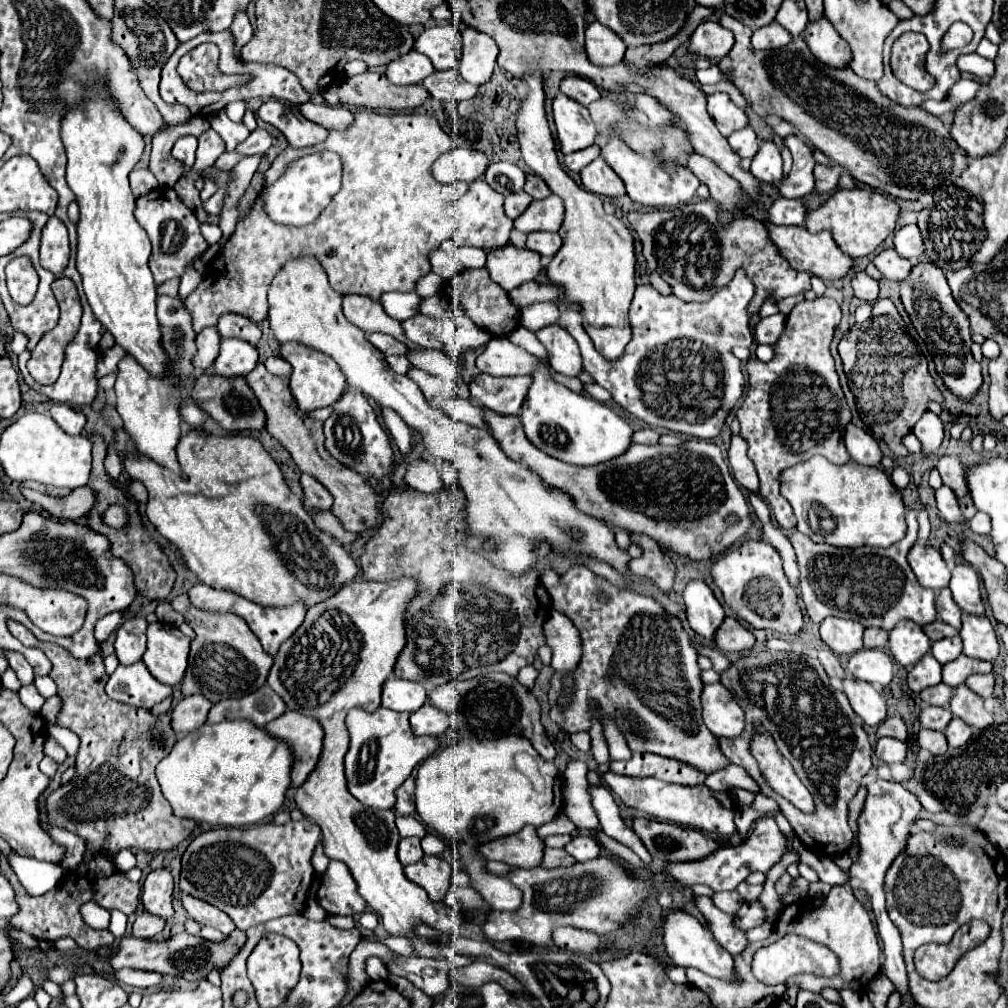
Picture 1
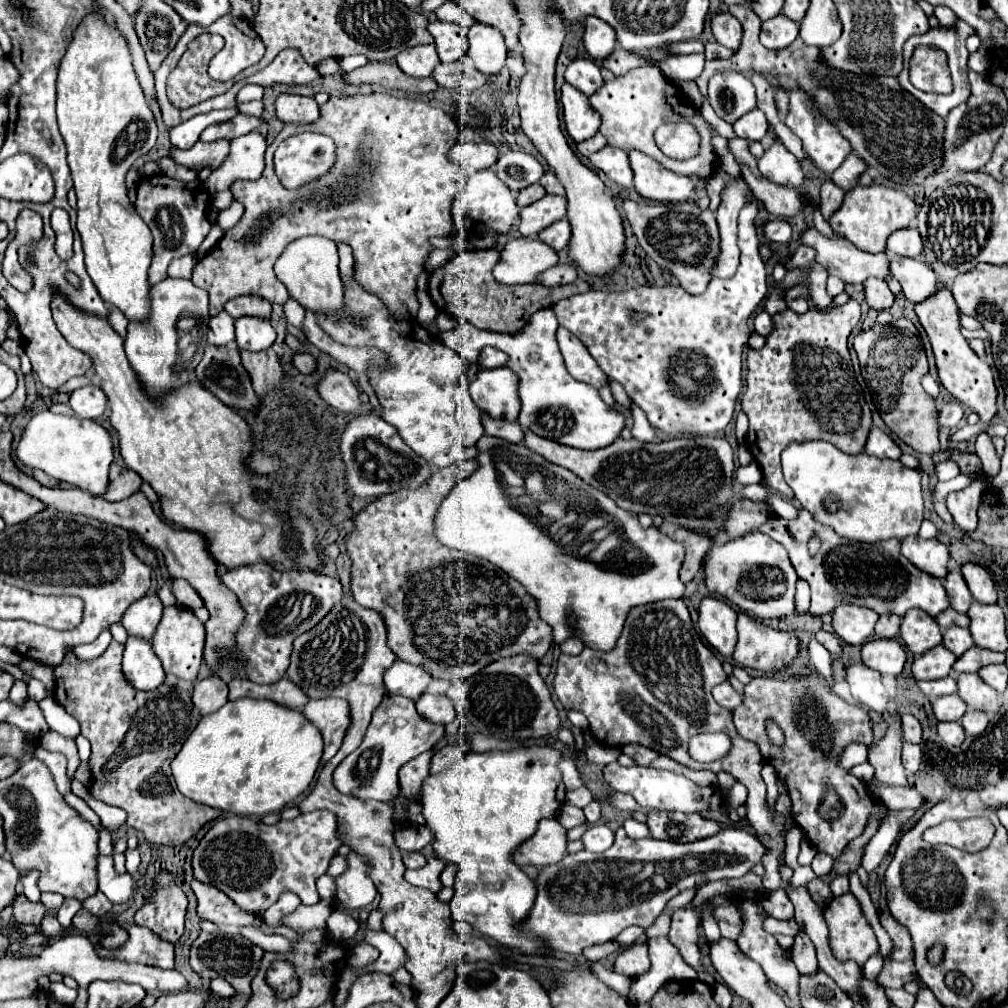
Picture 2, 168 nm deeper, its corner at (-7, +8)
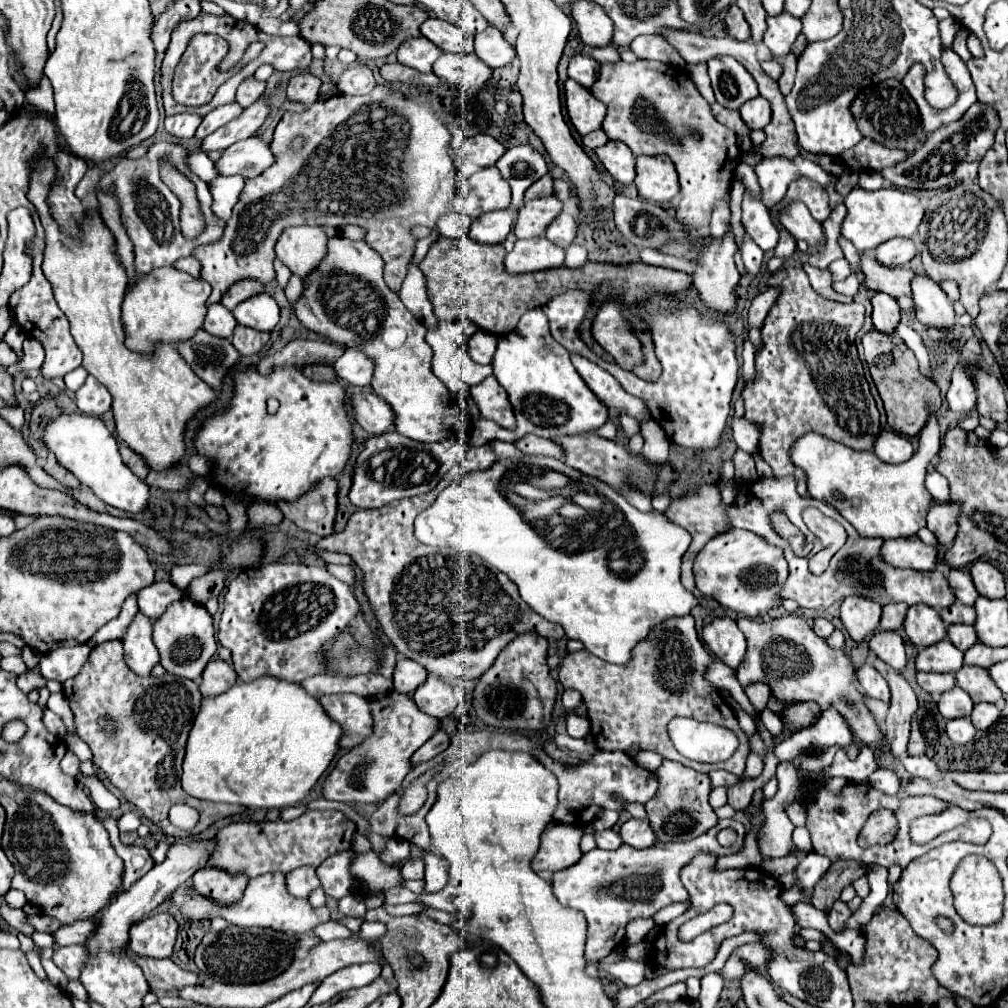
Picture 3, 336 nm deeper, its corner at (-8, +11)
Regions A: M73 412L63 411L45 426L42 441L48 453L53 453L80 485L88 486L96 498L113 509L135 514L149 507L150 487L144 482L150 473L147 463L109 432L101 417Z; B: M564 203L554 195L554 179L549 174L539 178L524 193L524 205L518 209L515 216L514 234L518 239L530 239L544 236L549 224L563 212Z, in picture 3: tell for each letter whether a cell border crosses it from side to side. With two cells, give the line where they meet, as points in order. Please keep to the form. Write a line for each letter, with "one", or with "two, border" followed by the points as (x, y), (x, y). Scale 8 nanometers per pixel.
A: two, border (119, 441), (117, 446), (121, 460), (143, 481)
B: two, border (553, 195), (529, 199), (524, 203)

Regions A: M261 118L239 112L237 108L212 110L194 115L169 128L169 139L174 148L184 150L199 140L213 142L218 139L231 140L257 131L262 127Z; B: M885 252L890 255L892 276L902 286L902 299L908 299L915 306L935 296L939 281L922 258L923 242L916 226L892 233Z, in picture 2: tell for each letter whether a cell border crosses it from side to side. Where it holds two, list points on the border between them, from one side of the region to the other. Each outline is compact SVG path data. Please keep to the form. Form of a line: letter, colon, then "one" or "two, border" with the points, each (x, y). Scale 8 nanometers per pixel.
A: two, border (238, 113), (228, 119), (210, 124), (201, 132), (198, 137), (199, 139)
B: two, border (890, 255), (894, 253), (897, 255), (921, 257)

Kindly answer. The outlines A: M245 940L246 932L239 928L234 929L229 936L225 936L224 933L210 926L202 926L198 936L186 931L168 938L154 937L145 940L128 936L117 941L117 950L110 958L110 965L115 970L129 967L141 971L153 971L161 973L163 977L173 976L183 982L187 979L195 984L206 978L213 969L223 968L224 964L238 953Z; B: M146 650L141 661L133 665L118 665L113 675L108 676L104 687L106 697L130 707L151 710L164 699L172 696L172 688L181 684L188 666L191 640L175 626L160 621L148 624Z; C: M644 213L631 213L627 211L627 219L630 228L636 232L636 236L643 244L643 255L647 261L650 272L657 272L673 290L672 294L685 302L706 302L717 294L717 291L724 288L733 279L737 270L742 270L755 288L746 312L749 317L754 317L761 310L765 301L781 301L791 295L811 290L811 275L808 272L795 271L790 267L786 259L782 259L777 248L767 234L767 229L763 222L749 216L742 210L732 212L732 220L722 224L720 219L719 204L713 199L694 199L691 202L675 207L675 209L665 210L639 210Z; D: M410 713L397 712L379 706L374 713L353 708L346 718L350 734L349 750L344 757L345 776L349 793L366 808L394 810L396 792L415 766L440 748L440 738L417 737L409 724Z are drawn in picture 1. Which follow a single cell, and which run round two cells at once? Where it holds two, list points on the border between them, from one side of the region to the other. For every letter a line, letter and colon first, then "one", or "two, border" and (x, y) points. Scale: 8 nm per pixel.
A: two, border (198, 936), (200, 935), (218, 942), (226, 936)
B: two, border (142, 660), (146, 668), (160, 682), (167, 684), (171, 688)
C: one
D: one

